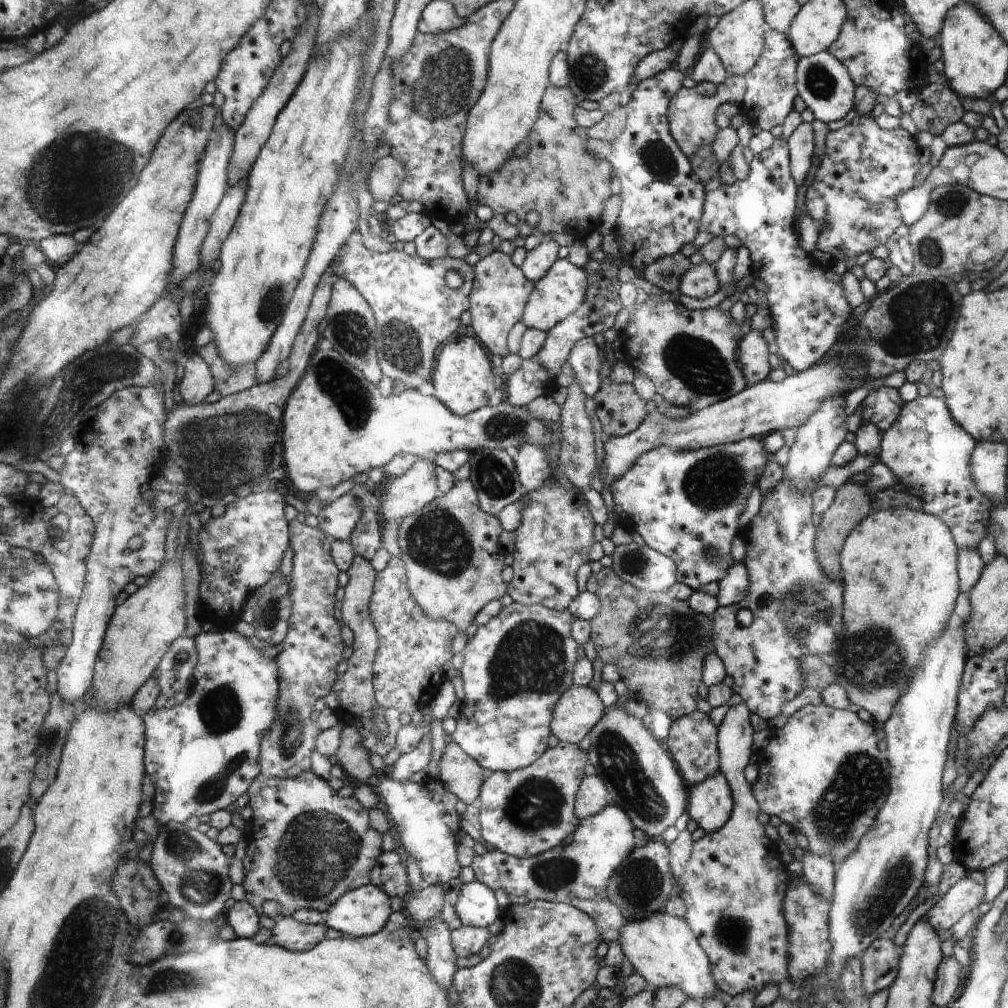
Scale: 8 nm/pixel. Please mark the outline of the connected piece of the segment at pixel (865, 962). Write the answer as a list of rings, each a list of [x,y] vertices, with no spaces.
[[[883,936],[879,940],[873,940],[865,954],[857,958],[861,964],[861,976],[863,976],[863,990],[871,996],[873,992],[881,988],[889,988],[891,982],[897,976],[899,966],[899,952],[893,944],[893,940],[885,940]]]

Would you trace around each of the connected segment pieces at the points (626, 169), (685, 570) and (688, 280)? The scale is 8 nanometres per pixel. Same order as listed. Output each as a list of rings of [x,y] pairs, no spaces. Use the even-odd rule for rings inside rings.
[[[671,66],[671,68],[655,74],[653,78],[639,80],[629,96],[629,102],[625,104],[625,118],[627,118],[625,126],[613,138],[613,142],[611,140],[601,142],[601,140],[593,140],[593,138],[587,138],[587,142],[585,142],[587,154],[591,154],[591,158],[605,160],[613,168],[613,176],[619,180],[619,184],[623,188],[617,234],[623,236],[635,248],[635,260],[633,262],[629,260],[627,266],[635,268],[635,272],[639,272],[639,274],[643,274],[649,264],[653,264],[665,256],[677,254],[677,250],[683,248],[683,244],[689,246],[689,242],[693,240],[693,236],[697,232],[697,222],[701,222],[697,218],[699,218],[699,214],[703,214],[703,206],[705,206],[703,182],[699,182],[697,174],[693,174],[689,158],[685,156],[685,152],[681,152],[679,144],[671,136],[669,118],[667,118],[671,98],[677,96],[679,88],[683,88],[681,80],[685,76],[687,74],[683,74],[679,68]]]
[[[745,438],[735,444],[697,450],[651,450],[639,456],[619,480],[613,480],[613,484],[607,486],[613,494],[615,512],[619,512],[623,518],[629,518],[631,530],[635,530],[649,548],[671,558],[677,564],[677,570],[681,574],[679,582],[687,584],[693,592],[697,592],[705,584],[717,584],[725,576],[725,570],[733,566],[729,544],[735,536],[735,520],[741,514],[745,498],[757,476],[765,472],[763,464],[767,456],[761,444],[763,442],[759,442],[759,438]]]
[[[701,262],[697,266],[691,264],[691,268],[679,280],[679,292],[695,300],[705,300],[711,294],[715,294],[719,288],[721,282],[717,278],[717,268],[715,264],[709,262]]]

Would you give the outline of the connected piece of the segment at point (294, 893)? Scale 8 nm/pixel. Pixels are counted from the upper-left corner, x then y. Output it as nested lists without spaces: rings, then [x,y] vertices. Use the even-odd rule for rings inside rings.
[[[307,772],[299,778],[277,778],[269,780],[259,776],[249,788],[251,806],[255,810],[257,838],[249,838],[249,848],[245,854],[245,880],[243,888],[247,892],[247,902],[251,902],[263,922],[263,928],[275,930],[279,918],[291,918],[297,910],[319,910],[331,912],[337,902],[357,888],[369,886],[371,872],[377,866],[377,858],[385,852],[383,836],[369,826],[369,808],[363,808],[357,798],[341,798],[337,790],[333,790],[327,780],[319,778],[313,772]],[[265,902],[279,904],[277,916],[267,916],[261,908]]]

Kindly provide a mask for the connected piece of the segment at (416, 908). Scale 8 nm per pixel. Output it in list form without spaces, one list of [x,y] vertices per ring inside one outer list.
[[[429,886],[429,888],[423,888],[415,896],[409,894],[405,898],[405,910],[409,912],[411,918],[419,918],[423,922],[433,922],[443,910],[445,890],[447,890],[447,886]]]

